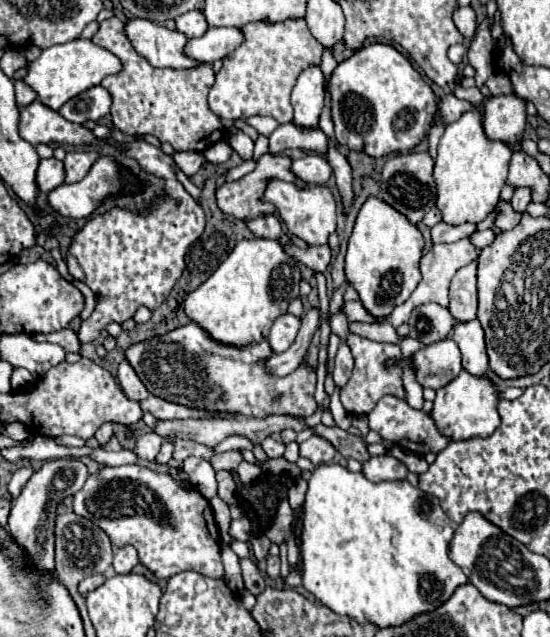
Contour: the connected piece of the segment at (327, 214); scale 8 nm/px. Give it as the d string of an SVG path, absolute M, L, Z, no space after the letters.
M269 180L267 188L261 196L263 202L271 202L275 210L279 212L279 218L285 222L289 234L299 236L309 246L327 244L327 238L331 232L335 232L335 200L327 186L305 186L297 188L293 182L283 180Z

